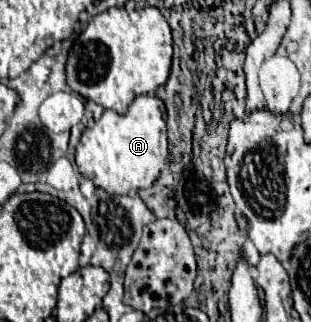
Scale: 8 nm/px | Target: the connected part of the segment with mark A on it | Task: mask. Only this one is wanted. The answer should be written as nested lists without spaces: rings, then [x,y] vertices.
[[[138,95],[130,103],[130,107],[128,107],[128,111],[124,115],[120,115],[120,113],[116,113],[112,109],[106,109],[102,113],[102,117],[92,127],[84,129],[82,139],[80,139],[78,147],[76,147],[76,165],[78,165],[80,173],[84,177],[92,179],[96,187],[104,189],[110,195],[126,195],[130,191],[150,187],[158,179],[167,157],[167,120],[164,101],[154,97],[154,95]]]

